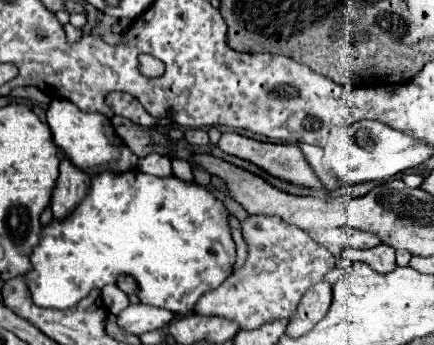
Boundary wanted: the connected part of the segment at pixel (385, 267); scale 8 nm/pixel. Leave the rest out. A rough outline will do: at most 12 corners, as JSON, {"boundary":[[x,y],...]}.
{"boundary":[[384,243],[366,250],[346,247],[342,258],[365,262],[378,273],[396,269],[394,249]]}

